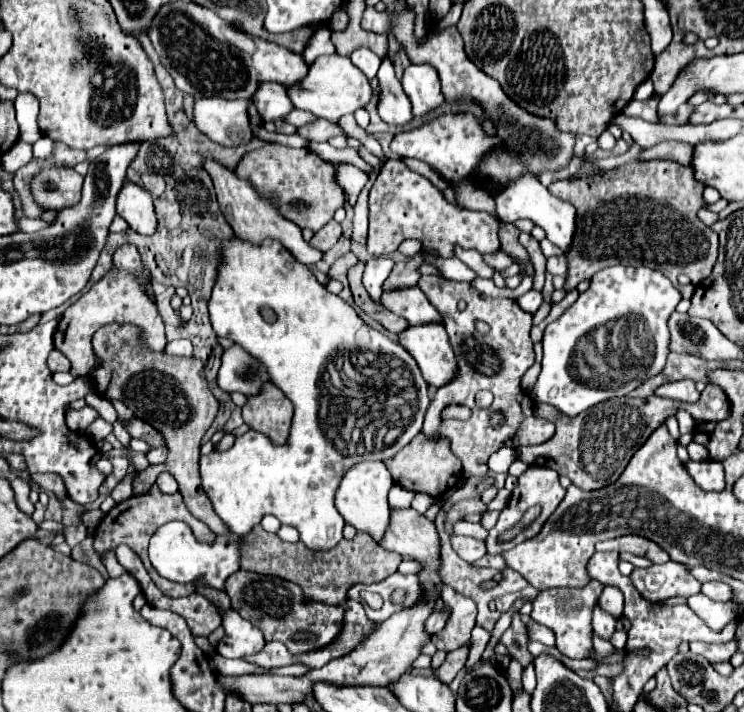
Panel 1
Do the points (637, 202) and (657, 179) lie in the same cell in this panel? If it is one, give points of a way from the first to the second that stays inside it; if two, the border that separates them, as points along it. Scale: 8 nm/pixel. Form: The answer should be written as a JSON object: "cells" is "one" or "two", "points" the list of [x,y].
{"cells":"one","points":[[648,193]]}

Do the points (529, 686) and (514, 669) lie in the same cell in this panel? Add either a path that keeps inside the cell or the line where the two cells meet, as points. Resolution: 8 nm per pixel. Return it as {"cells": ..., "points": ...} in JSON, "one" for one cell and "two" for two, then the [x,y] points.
{"cells":"two","points":[[523,690],[522,676],[525,668]]}

